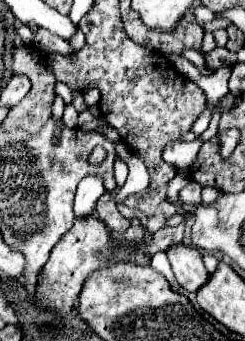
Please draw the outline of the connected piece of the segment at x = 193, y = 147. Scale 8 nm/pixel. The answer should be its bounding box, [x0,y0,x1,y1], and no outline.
[162,139,202,171]

